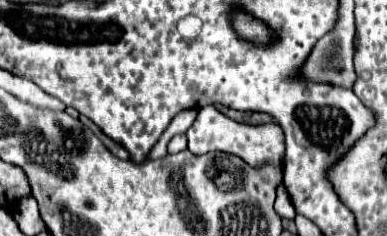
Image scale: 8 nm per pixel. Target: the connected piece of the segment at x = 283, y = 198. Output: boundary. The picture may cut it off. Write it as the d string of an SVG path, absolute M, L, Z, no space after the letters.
M280 184L278 188L278 198L276 198L276 204L274 204L274 210L278 212L280 218L288 218L288 220L294 220L296 212L294 212L294 206L286 194L286 188Z

